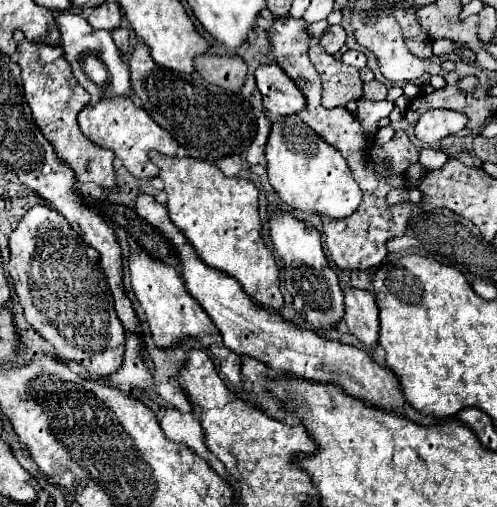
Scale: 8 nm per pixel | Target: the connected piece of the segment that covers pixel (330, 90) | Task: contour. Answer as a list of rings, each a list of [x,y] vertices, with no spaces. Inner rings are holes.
[[[316,40],[310,44],[310,60],[322,80],[324,108],[346,106],[348,102],[362,98],[362,80],[358,68],[346,66],[340,58],[326,54]]]

